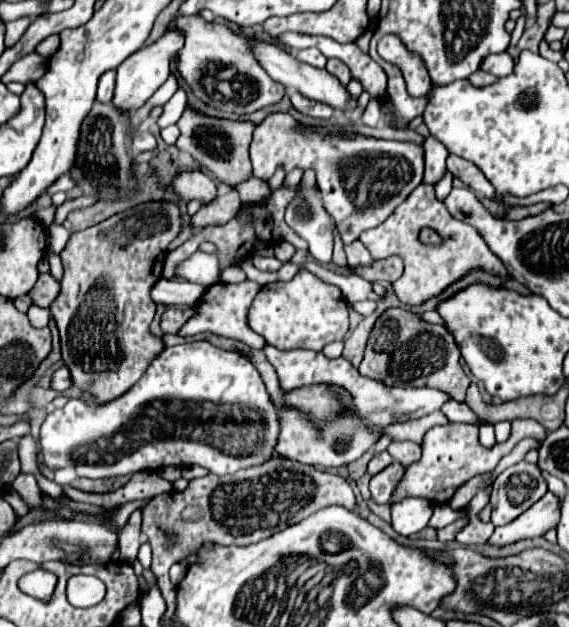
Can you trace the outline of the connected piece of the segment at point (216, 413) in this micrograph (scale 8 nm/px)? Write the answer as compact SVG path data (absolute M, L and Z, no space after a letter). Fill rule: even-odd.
M187 342L157 354L141 380L131 386L127 394L111 402L69 400L63 408L53 410L41 426L39 452L49 468L71 466L85 478L129 476L139 470L159 470L163 466L185 468L193 464L217 476L225 476L267 462L275 454L277 440L277 410L255 366L239 352L221 350L209 342Z

